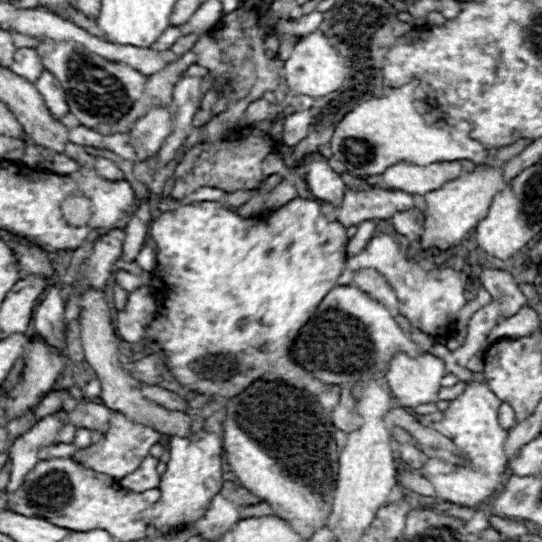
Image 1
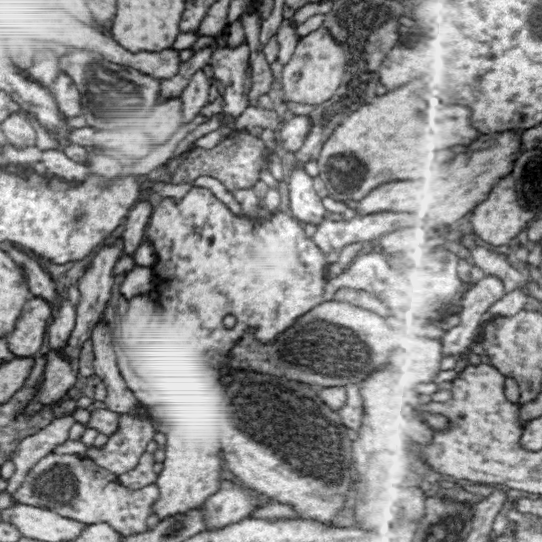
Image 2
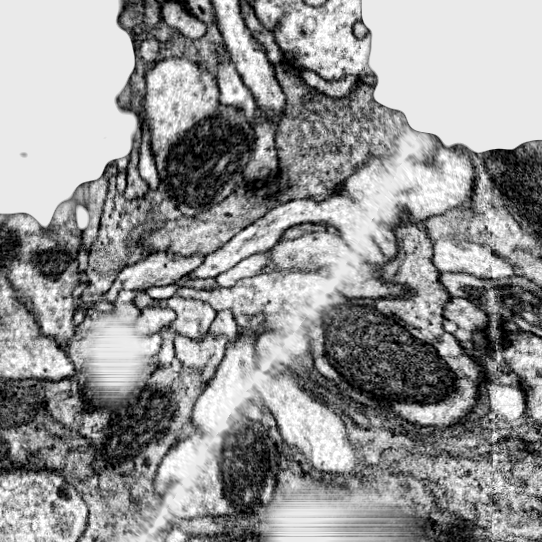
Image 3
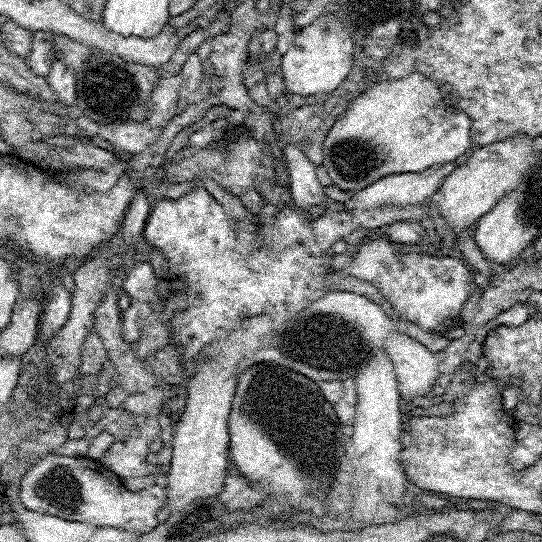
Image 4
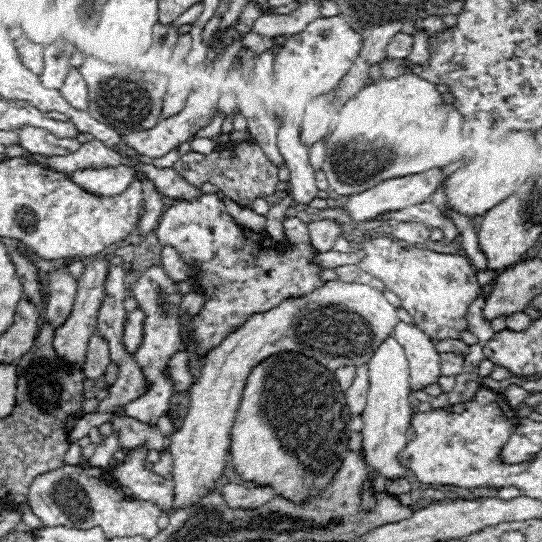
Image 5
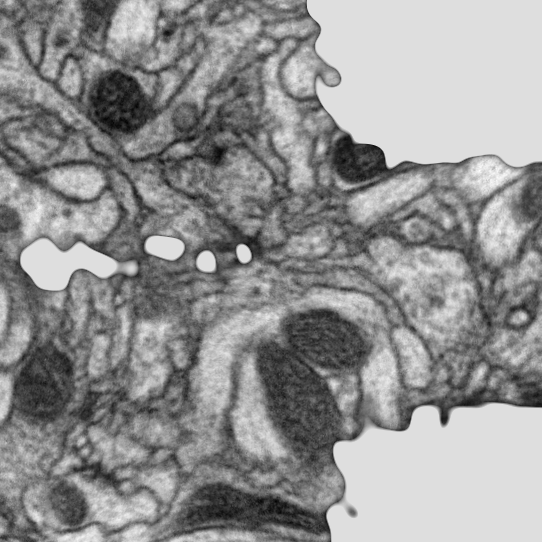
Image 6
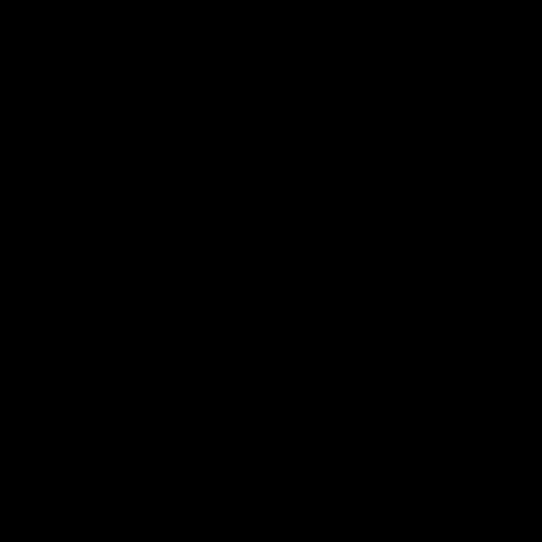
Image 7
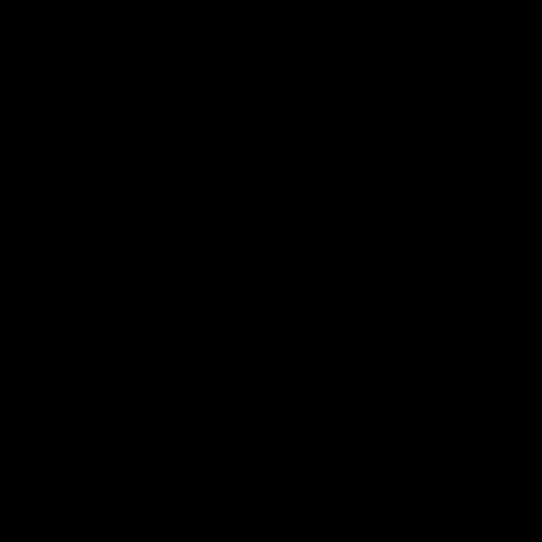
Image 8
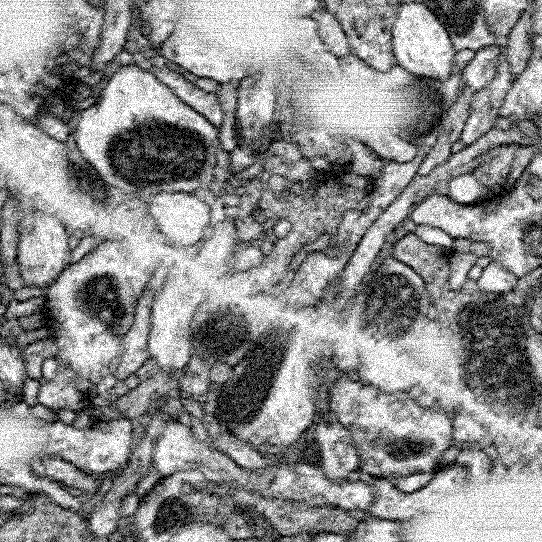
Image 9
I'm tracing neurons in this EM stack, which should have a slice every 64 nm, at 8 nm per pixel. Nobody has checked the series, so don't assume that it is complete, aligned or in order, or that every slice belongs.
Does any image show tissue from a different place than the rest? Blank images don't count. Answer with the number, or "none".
3

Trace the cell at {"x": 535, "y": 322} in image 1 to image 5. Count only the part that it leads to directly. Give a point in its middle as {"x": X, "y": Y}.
{"x": 518, "y": 322}

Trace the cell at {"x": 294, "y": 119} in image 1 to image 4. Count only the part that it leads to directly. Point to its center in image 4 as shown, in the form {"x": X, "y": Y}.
{"x": 302, "y": 123}

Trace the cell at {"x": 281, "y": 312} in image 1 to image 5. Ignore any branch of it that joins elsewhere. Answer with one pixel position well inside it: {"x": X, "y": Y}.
{"x": 244, "y": 271}

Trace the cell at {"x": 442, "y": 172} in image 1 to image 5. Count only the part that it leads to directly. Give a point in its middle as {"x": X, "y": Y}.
{"x": 394, "y": 195}

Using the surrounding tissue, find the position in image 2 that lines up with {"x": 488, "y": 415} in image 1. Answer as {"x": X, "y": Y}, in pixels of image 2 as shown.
{"x": 494, "y": 391}

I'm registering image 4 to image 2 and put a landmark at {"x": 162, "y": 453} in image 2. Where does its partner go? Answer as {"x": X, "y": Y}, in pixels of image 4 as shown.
{"x": 170, "y": 451}

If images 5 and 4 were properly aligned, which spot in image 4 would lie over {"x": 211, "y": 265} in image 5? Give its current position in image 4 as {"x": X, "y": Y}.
{"x": 200, "y": 264}

